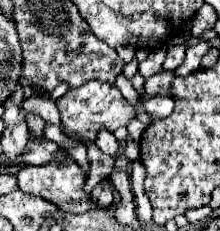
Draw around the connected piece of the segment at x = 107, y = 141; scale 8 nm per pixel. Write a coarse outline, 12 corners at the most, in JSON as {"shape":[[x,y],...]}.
{"shape":[[101,130],[97,148],[117,156],[119,142],[111,132]]}

